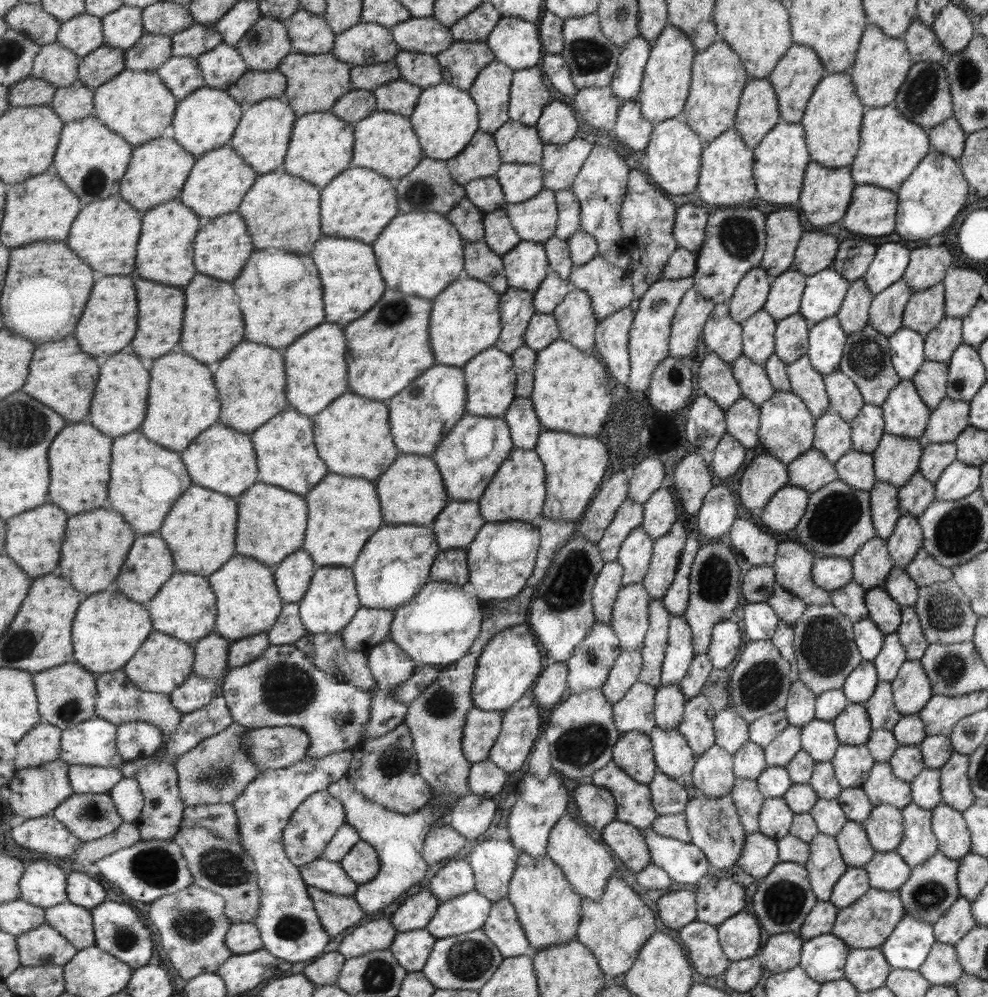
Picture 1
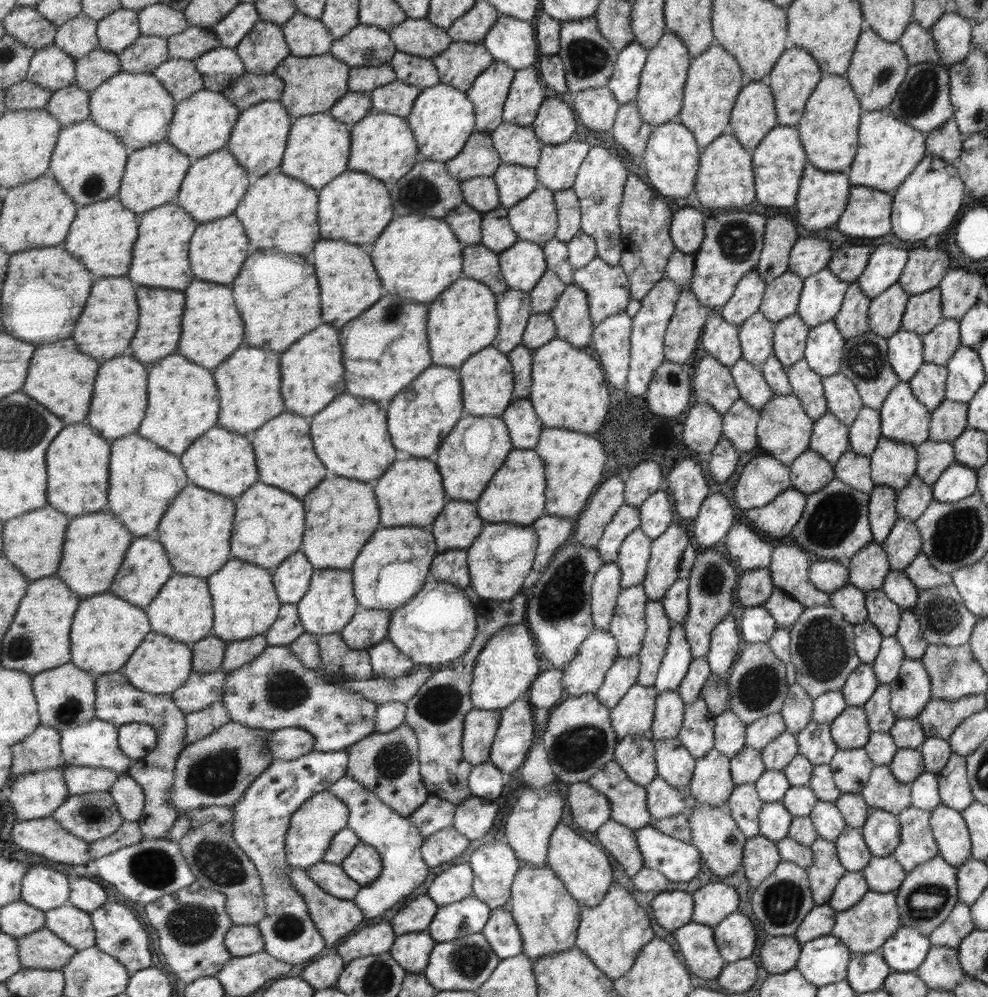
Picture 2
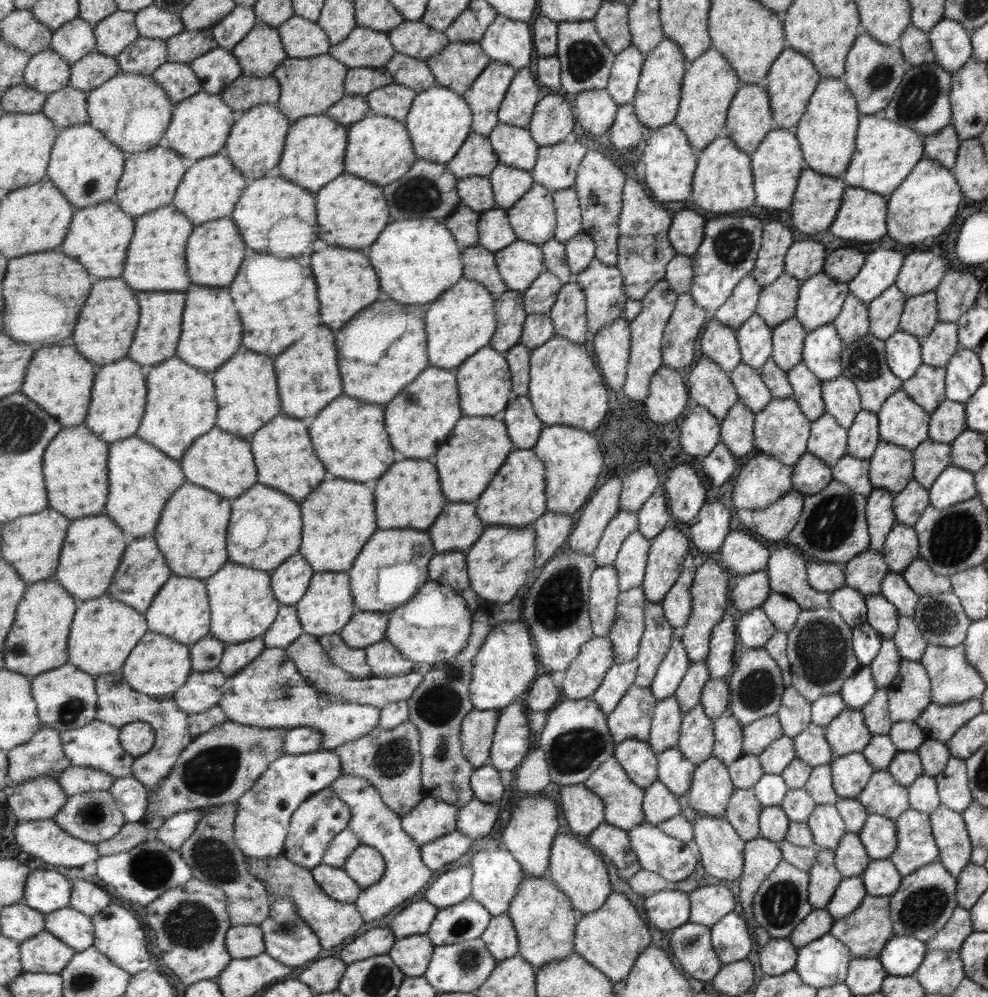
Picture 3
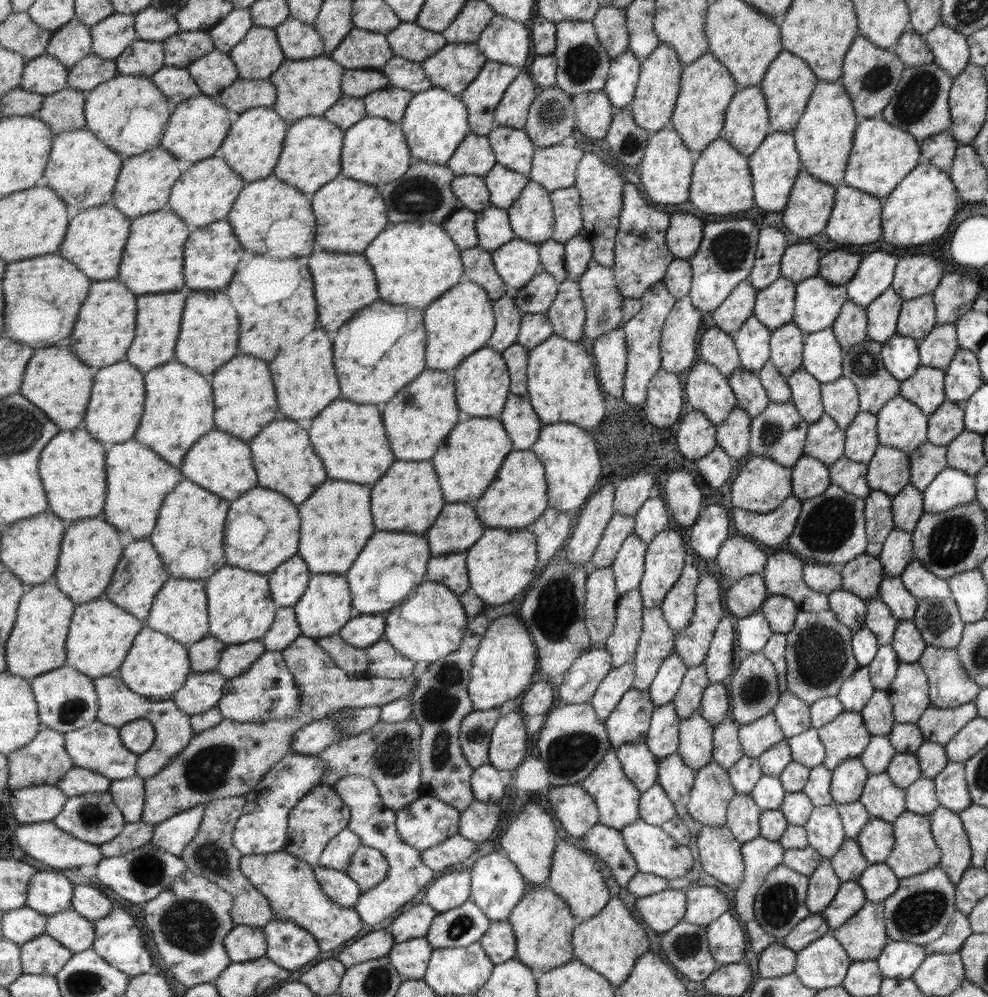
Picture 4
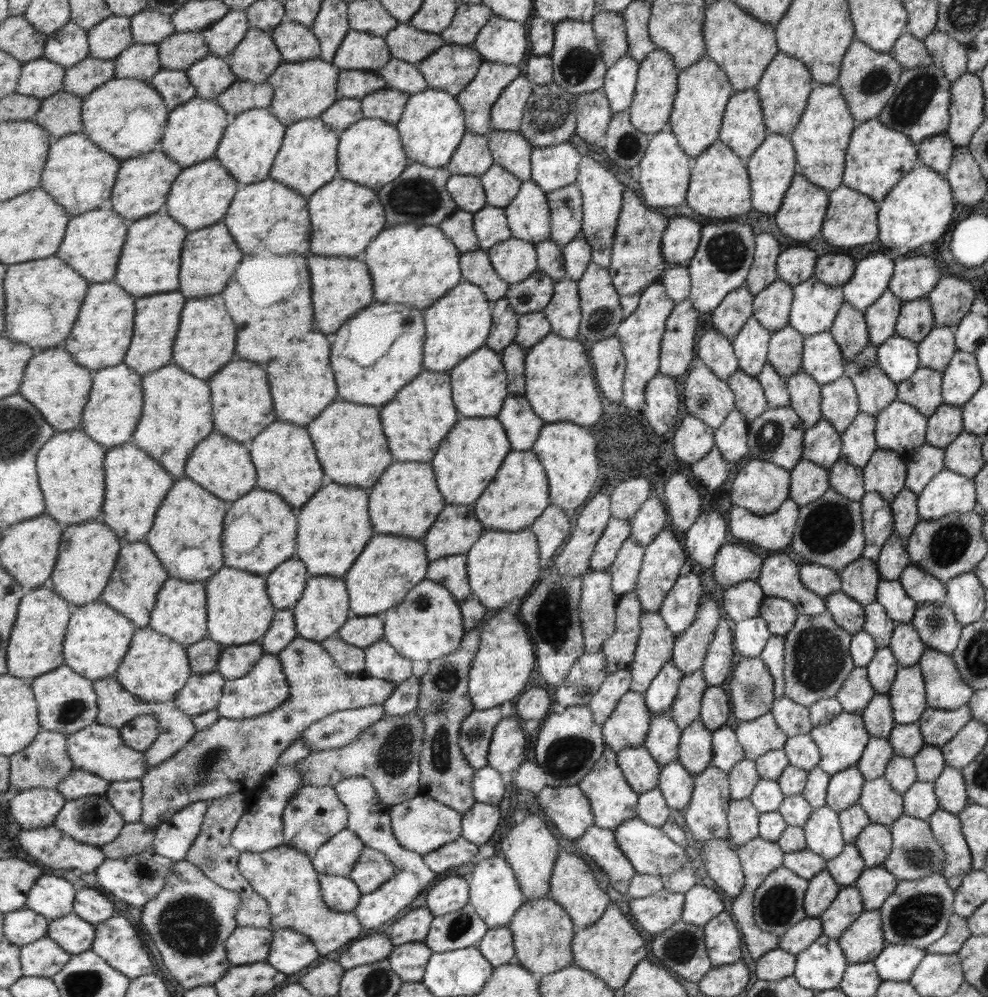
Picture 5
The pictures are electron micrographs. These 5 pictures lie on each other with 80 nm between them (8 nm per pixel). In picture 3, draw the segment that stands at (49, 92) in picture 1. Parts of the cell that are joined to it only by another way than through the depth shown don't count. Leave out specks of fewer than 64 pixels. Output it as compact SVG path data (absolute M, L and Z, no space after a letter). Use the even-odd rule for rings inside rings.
M27 83L12 87L2 94L6 112L37 114L42 112L49 93L41 92Z

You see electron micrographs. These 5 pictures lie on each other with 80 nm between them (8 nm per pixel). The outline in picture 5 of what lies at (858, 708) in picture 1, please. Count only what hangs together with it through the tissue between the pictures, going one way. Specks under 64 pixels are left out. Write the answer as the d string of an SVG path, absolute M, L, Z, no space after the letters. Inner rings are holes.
M843 711L834 716L827 724L812 727L808 733L819 751L819 762L816 766L829 775L854 766L870 737L859 714Z

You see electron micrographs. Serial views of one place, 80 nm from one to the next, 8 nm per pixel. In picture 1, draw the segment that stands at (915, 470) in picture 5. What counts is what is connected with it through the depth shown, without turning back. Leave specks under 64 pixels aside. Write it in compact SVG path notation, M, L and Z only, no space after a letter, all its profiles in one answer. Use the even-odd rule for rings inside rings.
M924 442L919 458L918 472L925 480L934 483L941 472L956 460L956 448L952 442Z

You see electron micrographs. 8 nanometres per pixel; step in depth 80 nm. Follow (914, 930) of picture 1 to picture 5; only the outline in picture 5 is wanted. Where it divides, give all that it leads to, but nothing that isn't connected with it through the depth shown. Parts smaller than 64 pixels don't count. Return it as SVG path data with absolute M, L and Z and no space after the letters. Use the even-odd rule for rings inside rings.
M885 944L872 960L881 981L907 981L926 952L908 945Z

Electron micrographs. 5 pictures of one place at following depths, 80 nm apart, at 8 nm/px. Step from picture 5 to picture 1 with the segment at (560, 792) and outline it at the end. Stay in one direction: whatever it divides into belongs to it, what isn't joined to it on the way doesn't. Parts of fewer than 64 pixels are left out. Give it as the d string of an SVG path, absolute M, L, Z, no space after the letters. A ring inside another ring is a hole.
M586 782L576 786L573 796L580 817L592 828L601 830L616 820L616 797L604 786Z

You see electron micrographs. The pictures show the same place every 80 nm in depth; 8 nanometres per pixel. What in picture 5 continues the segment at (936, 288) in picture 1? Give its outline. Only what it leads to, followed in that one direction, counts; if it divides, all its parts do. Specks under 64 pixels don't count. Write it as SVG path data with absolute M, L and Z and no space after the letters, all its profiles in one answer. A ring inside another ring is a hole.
M927 297L904 301L894 324L894 334L907 338L911 342L921 342L921 339L934 326L932 310Z

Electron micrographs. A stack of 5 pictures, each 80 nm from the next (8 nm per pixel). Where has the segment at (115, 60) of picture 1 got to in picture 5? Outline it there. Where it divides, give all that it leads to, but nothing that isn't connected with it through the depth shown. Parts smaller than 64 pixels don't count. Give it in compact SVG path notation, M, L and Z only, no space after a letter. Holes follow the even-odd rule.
M87 57L67 69L63 90L86 98L96 88L116 76L116 63L103 58Z

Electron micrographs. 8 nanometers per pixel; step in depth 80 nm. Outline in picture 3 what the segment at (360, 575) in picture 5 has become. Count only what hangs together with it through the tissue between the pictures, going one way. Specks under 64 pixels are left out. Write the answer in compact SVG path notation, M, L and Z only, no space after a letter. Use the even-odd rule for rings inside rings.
M379 530L371 540L369 546L364 546L365 550L359 557L353 568L348 571L352 579L353 596L356 598L356 606L361 611L394 611L395 606L389 606L385 602L381 602L377 598L377 583L379 580L379 570L384 566L393 566L404 562L412 562L417 565L419 572L422 572L422 577L419 578L419 586L429 580L429 564L432 558L437 554L433 544L433 538L428 532L417 530Z

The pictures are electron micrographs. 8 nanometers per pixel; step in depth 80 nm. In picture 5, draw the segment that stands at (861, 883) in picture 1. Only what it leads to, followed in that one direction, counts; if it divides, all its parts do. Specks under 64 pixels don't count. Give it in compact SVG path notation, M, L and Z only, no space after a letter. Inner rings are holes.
M853 885L840 887L835 899L829 907L818 917L822 934L837 940L843 930L864 910L859 890Z

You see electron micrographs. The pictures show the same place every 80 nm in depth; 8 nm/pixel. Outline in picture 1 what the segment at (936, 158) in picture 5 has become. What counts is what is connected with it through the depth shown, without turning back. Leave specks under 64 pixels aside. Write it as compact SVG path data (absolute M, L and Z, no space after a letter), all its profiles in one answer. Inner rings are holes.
M952 116L925 131L928 143L937 152L956 160L961 156L966 134Z

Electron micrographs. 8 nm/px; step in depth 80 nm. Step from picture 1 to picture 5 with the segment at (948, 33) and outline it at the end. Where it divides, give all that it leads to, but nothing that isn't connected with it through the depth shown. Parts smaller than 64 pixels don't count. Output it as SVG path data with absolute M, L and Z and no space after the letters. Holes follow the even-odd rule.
M932 31L922 41L932 64L939 67L944 77L952 83L966 72L967 46L961 45L945 32Z

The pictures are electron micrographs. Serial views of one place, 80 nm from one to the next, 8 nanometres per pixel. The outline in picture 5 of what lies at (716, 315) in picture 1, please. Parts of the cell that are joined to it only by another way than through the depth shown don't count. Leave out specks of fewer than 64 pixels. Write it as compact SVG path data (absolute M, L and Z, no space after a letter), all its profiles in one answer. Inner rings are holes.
M719 330L707 331L698 342L698 357L712 367L713 372L725 381L737 372L739 362L732 339L728 339Z

